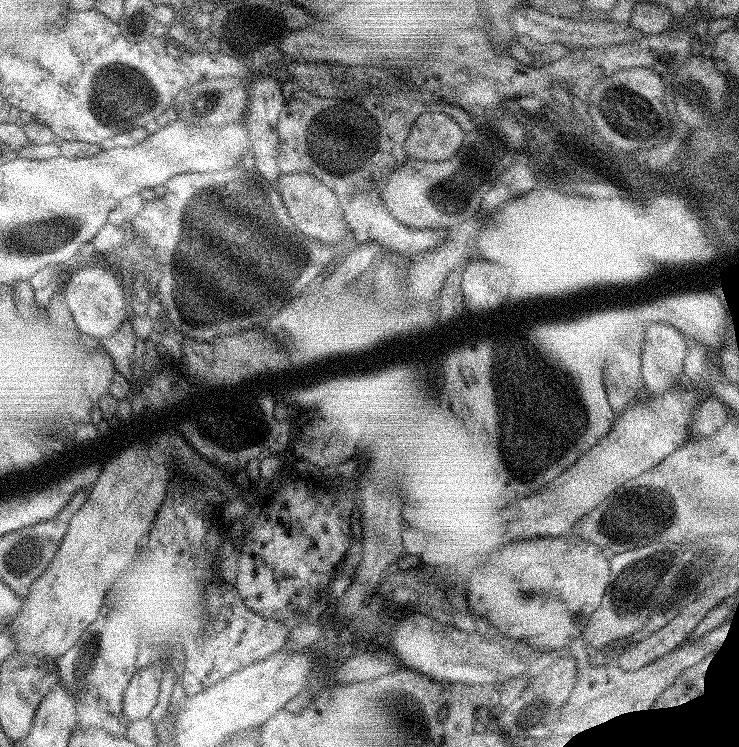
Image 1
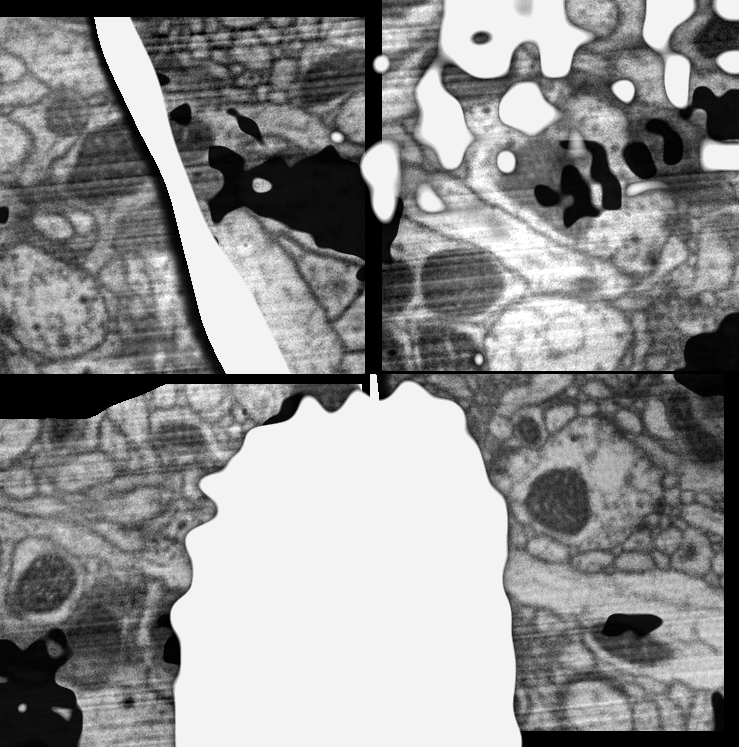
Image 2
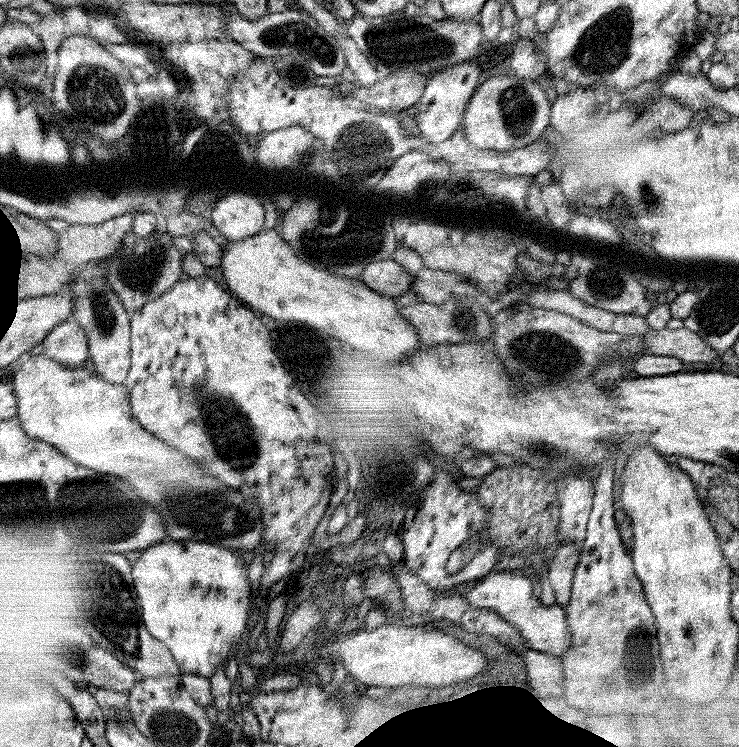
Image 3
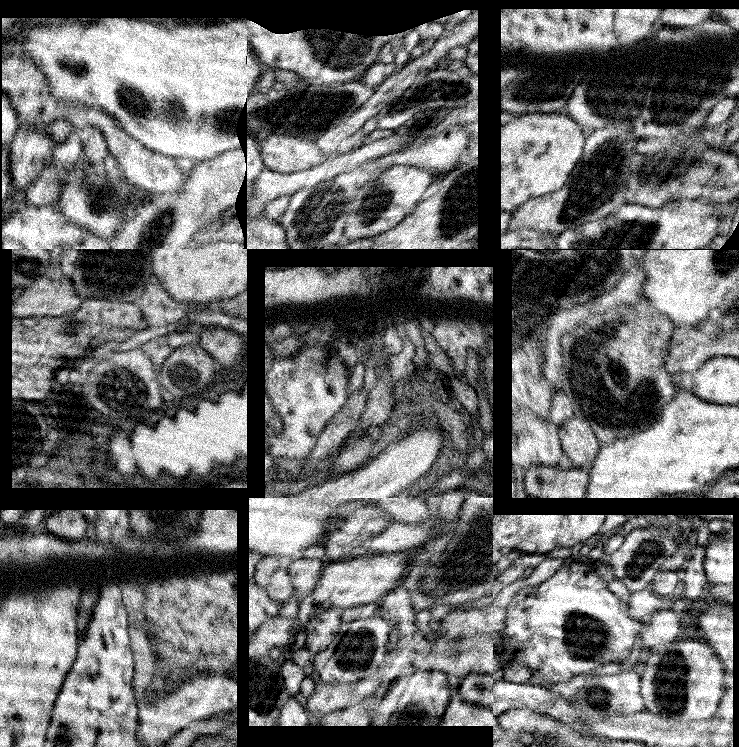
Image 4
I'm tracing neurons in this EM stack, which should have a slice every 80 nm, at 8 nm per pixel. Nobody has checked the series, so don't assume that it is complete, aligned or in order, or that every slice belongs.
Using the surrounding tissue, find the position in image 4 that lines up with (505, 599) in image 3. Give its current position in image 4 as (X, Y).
(194, 698)

